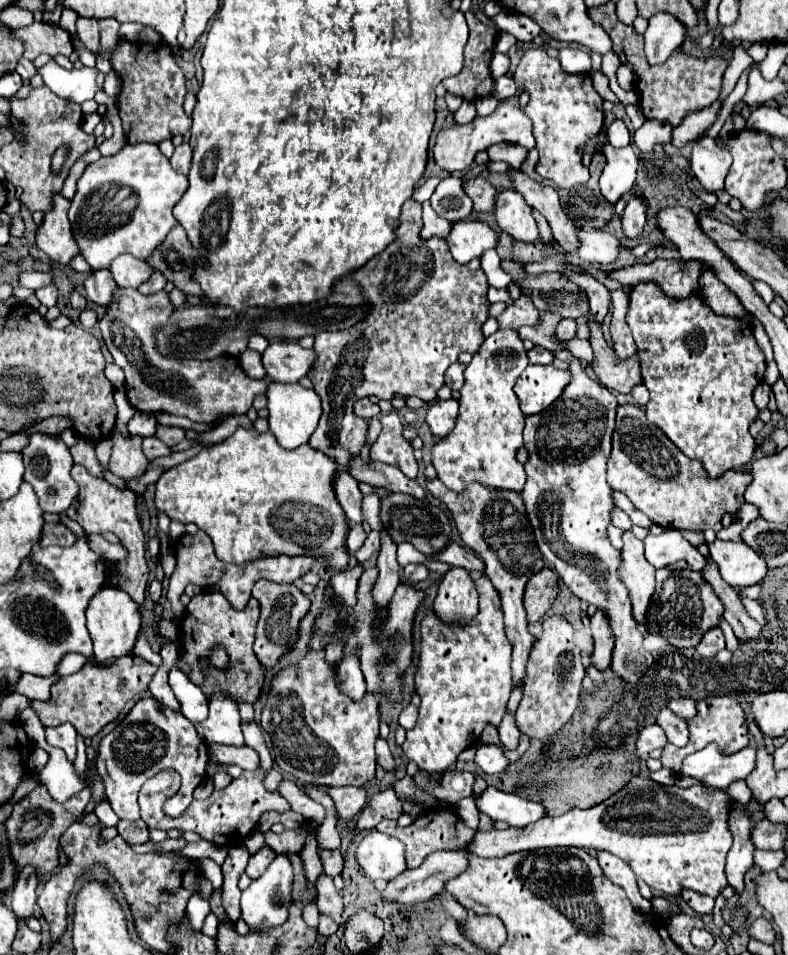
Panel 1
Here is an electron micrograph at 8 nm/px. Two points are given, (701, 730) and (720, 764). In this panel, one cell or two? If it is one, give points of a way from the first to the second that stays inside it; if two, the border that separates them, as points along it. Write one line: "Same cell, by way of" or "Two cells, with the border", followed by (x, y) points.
Two cells, with the border (679, 771), (682, 761), (688, 755), (706, 748), (707, 744), (718, 744), (720, 751), (723, 751), (726, 755), (737, 753), (739, 750), (751, 745)

